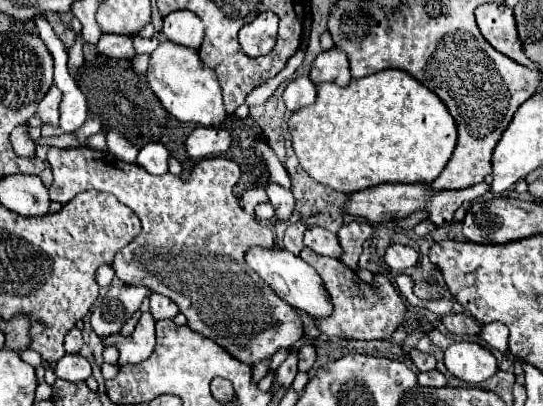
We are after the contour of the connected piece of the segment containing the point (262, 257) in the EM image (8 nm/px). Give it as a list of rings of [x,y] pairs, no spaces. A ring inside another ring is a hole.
[[[254,246],[246,252],[246,262],[248,266],[276,292],[280,294],[280,298],[284,302],[288,302],[292,308],[298,308],[298,310],[304,310],[308,316],[312,318],[320,318],[320,316],[326,316],[330,314],[332,306],[330,306],[330,296],[328,296],[328,290],[324,288],[324,282],[322,278],[318,276],[318,272],[306,264],[300,256],[294,256],[292,252],[284,250],[284,248],[260,248],[260,246]]]

